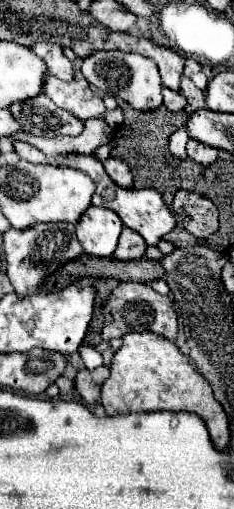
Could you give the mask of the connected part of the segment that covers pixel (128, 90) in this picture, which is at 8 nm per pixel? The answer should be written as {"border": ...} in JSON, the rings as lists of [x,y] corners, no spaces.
{"border":[[[95,51],[93,55],[87,55],[81,65],[81,73],[93,85],[99,93],[119,97],[127,101],[133,109],[149,111],[163,103],[161,99],[161,77],[157,65],[139,53],[123,53],[123,51]]]}

